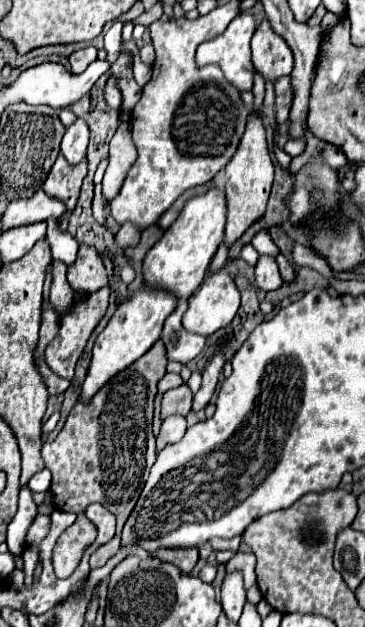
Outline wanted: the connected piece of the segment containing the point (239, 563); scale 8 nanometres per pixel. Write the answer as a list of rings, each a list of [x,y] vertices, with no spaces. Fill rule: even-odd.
[[[236,552],[226,564],[226,572],[236,572],[236,570],[244,572],[244,584],[246,584],[246,588],[250,588],[256,584],[254,566],[256,566],[256,560],[254,560],[252,552]]]

